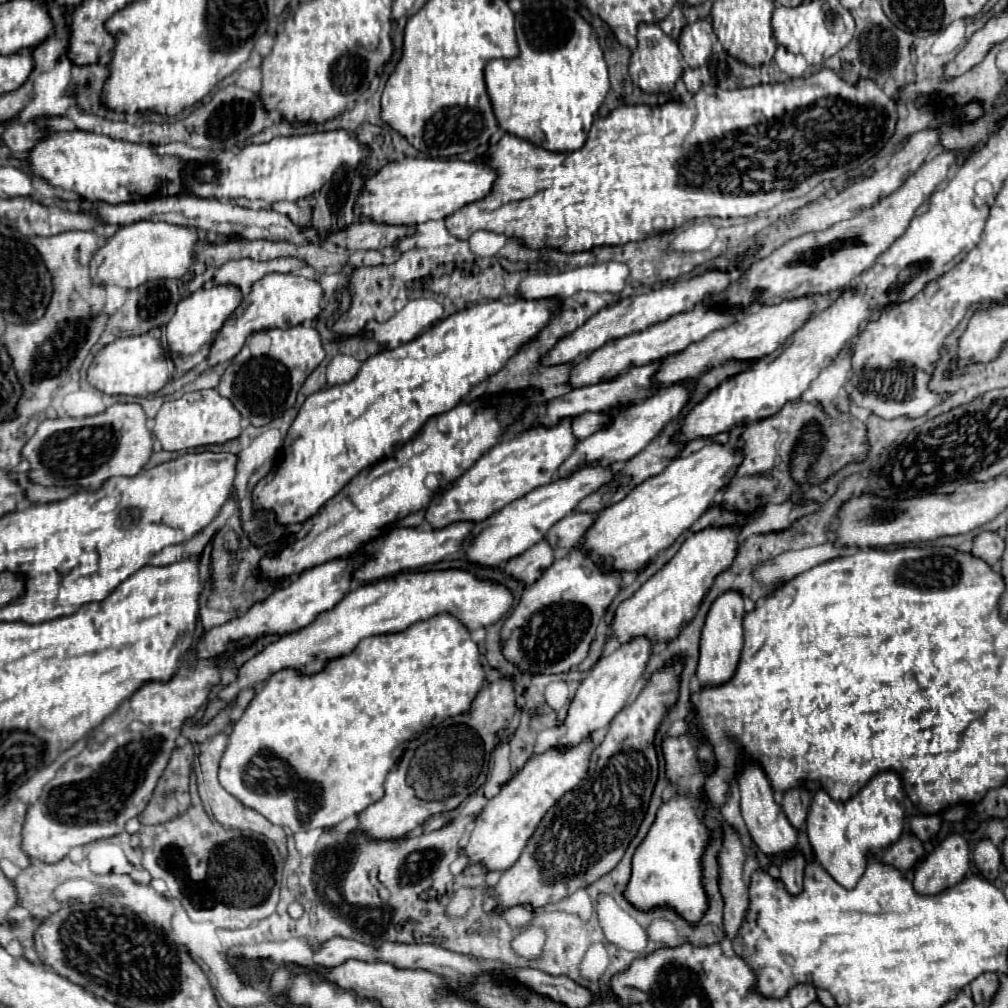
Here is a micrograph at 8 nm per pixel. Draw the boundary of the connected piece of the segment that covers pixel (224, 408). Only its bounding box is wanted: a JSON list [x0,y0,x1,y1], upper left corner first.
[152,389,242,451]

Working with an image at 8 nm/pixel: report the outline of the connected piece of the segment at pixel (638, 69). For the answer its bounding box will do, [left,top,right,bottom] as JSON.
[630,23,682,93]

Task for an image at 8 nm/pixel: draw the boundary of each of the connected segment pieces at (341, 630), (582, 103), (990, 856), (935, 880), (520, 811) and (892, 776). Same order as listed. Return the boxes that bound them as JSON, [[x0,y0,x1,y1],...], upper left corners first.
[[200,569,512,723],[484,1,610,151],[974,839,1002,881],[912,835,968,895],[464,739,594,871],[806,771,904,889]]

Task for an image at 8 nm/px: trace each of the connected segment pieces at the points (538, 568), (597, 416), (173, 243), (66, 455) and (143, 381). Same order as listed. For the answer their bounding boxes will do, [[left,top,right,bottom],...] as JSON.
[[504,541,554,583],[572,413,610,439],[90,221,200,289],[22,403,152,491],[88,333,174,397]]

